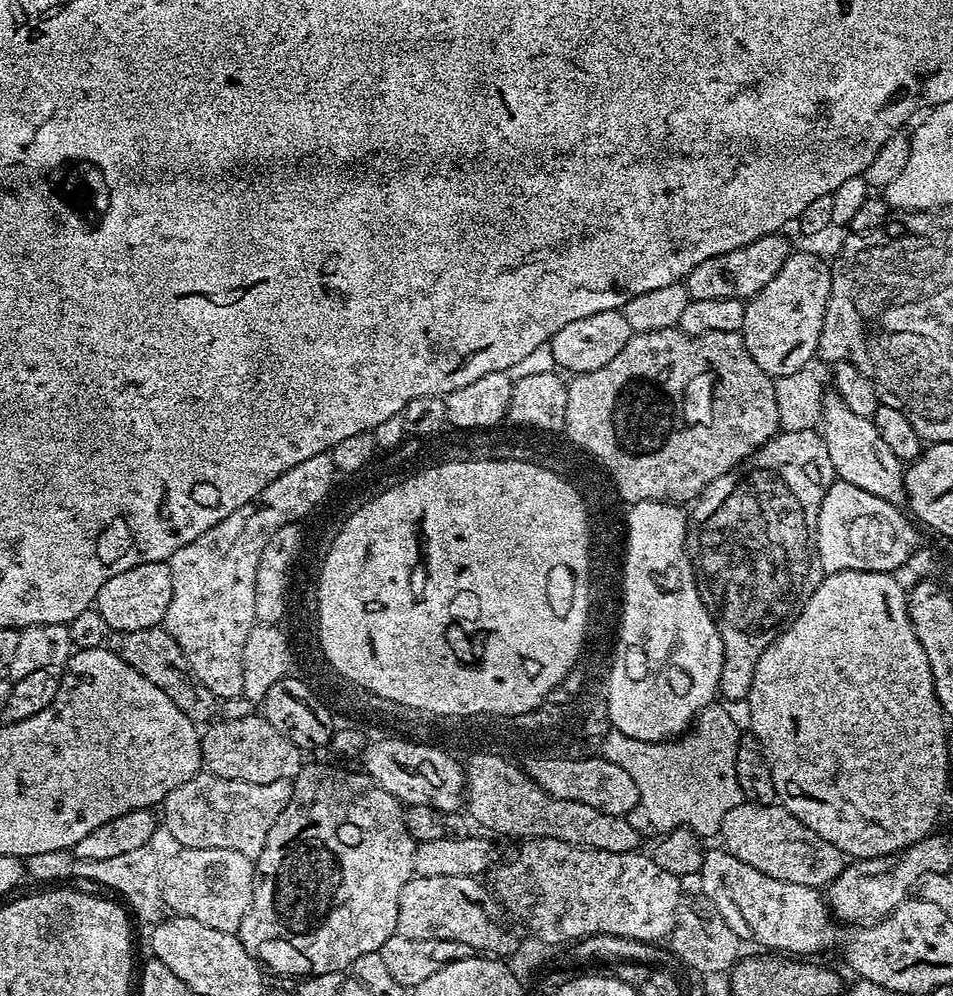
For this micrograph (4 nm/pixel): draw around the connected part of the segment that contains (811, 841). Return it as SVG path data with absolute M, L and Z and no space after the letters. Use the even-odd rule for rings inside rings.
M741 802L726 814L720 824L718 833L723 847L734 858L746 862L746 866L754 866L754 870L762 870L762 874L770 874L770 878L778 878L782 882L794 882L798 886L810 886L821 890L842 874L846 857L834 842L826 842L810 826L798 822L794 814L774 804L750 804Z

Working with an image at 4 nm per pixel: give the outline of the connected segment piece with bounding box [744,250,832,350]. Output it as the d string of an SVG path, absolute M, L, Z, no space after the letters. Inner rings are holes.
M793 251L792 255L782 262L782 270L755 298L749 299L744 305L744 328L768 328L769 348L792 348L796 344L796 330L808 328L808 336L812 342L819 341L820 324L812 316L796 316L796 296L816 296L817 305L823 306L828 302L830 286L832 285L832 270L829 261L815 256L812 252Z

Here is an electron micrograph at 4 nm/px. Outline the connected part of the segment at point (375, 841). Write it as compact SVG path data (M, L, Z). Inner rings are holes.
M305 763L292 781L292 797L290 802L286 802L286 810L278 814L278 822L274 822L270 834L266 834L266 846L262 846L262 854L258 854L254 862L256 873L250 910L246 910L246 918L242 918L242 926L238 933L242 946L256 959L257 964L267 969L269 973L277 972L280 976L307 978L351 969L355 960L362 958L362 954L379 952L386 938L396 935L398 894L402 892L402 886L406 886L406 882L414 875L412 867L416 845L417 841L412 839L410 830L406 830L404 808L400 801L394 798L394 794L382 790L382 786L374 783L367 772L363 770L351 772L348 768L335 768L332 764Z

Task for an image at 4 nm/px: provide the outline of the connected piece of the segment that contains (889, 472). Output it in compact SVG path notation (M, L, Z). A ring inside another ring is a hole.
M828 392L823 395L822 400L820 433L826 442L832 471L837 479L850 482L851 485L894 505L902 506L907 501L903 461L892 452L871 417L854 413L840 395Z

